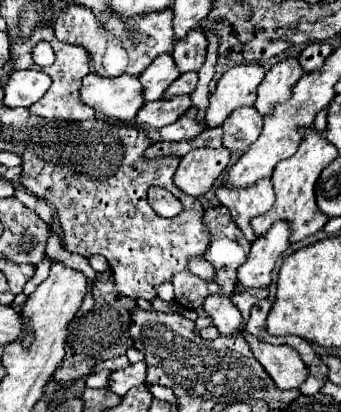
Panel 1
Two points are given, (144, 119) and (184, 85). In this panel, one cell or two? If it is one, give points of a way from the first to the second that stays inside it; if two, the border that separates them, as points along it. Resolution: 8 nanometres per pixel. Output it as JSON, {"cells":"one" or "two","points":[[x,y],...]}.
{"cells":"two","points":[[163,98],[169,99],[175,96],[182,95],[190,96]]}

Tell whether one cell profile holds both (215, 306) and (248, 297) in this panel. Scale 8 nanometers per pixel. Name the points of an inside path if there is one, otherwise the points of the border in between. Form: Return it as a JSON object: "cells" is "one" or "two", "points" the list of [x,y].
{"cells":"two","points":[[231,298],[232,303],[242,312],[243,325],[241,328],[245,330]]}

